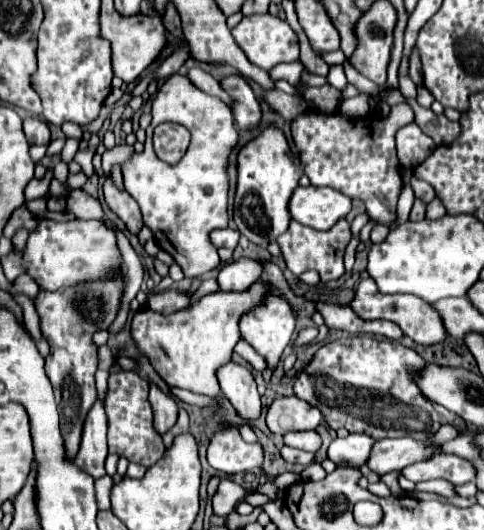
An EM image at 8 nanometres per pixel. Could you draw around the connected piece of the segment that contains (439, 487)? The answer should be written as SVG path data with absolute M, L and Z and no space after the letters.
M424 481L424 483L416 483L416 489L418 491L438 493L438 495L444 495L444 497L454 497L456 495L452 483L446 483L446 481Z

